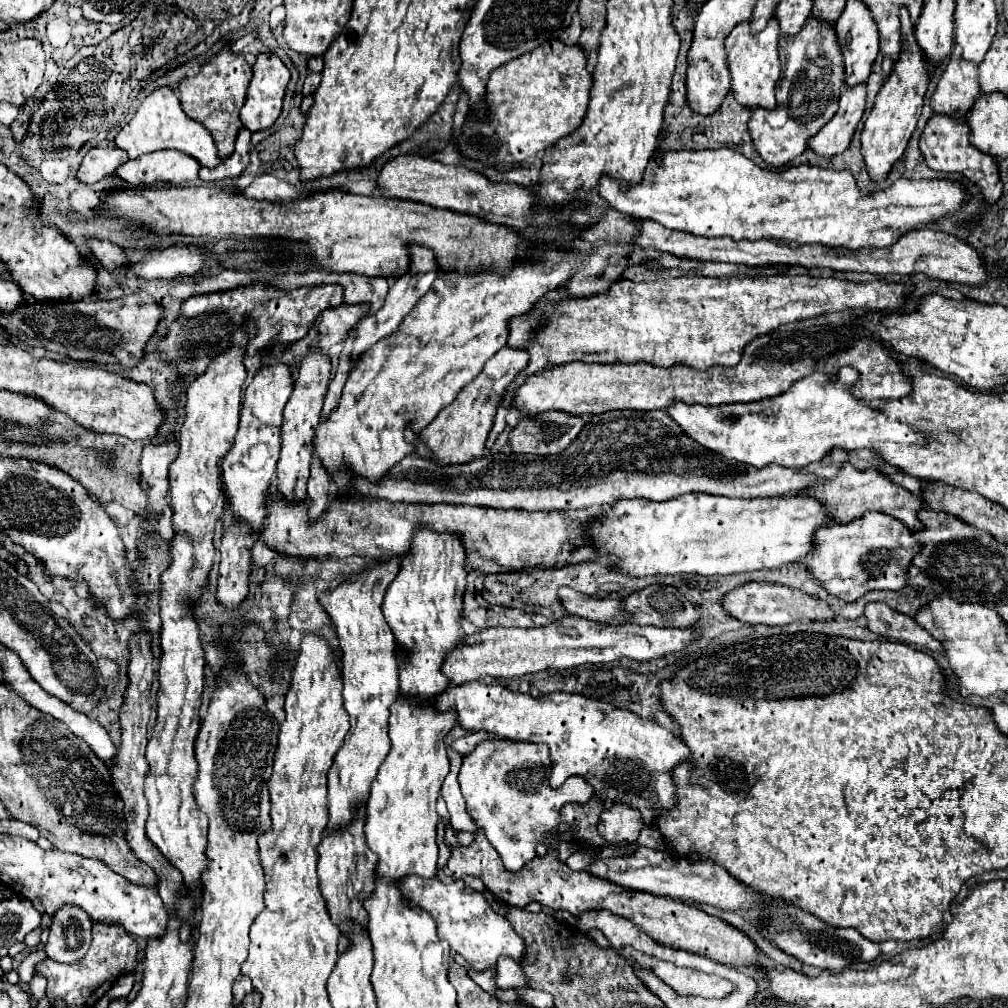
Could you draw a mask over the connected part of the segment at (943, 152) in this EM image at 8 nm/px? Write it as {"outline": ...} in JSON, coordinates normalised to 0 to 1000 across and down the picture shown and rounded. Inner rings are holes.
{"outline":[[[926,114],[920,122],[920,126],[914,132],[912,138],[912,148],[918,156],[918,162],[926,170],[936,170],[936,172],[953,172],[967,184],[975,188],[975,193],[981,201],[987,201],[993,195],[993,178],[991,178],[991,166],[987,158],[975,150],[971,150],[967,144],[961,140],[961,126],[955,118],[947,118],[938,114]]]}

